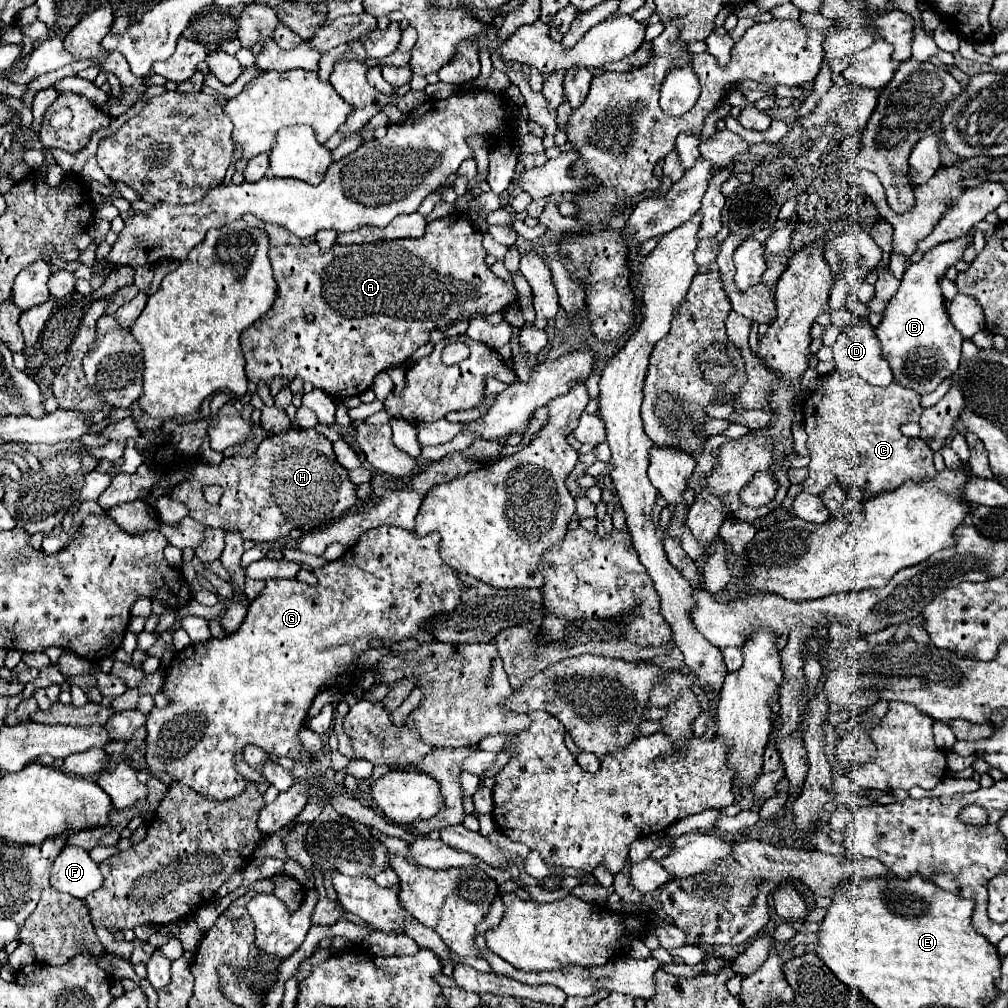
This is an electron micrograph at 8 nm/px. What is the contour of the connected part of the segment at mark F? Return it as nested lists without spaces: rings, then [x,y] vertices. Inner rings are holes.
[[[66,846],[54,860],[50,884],[70,896],[86,898],[102,886],[104,878],[90,854],[78,846]]]

